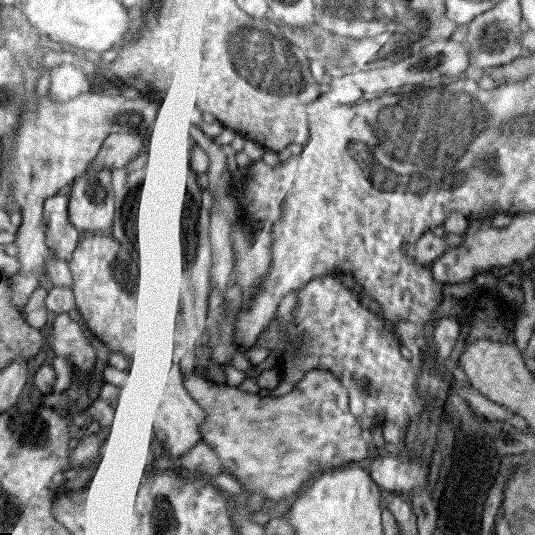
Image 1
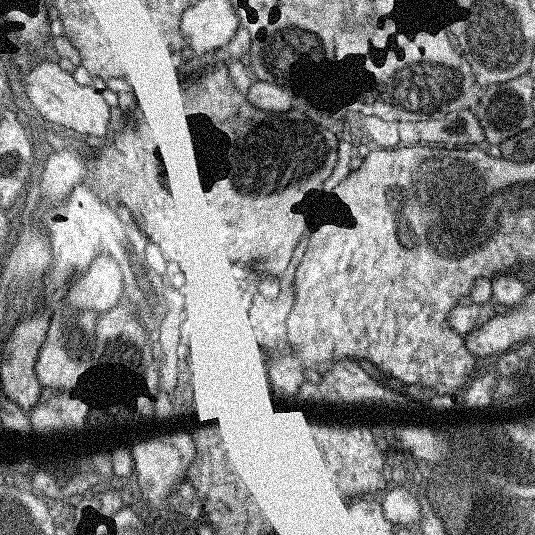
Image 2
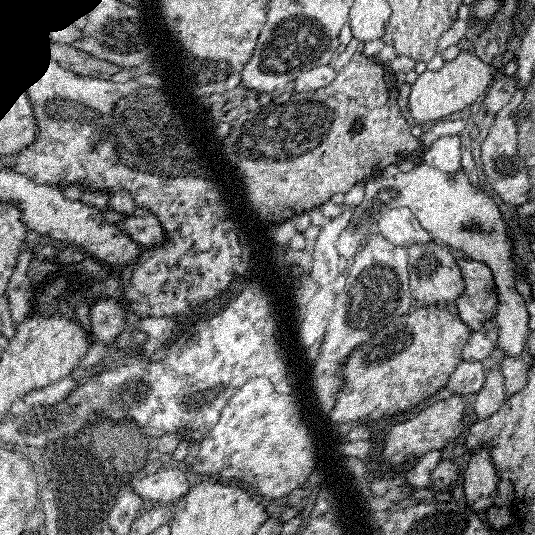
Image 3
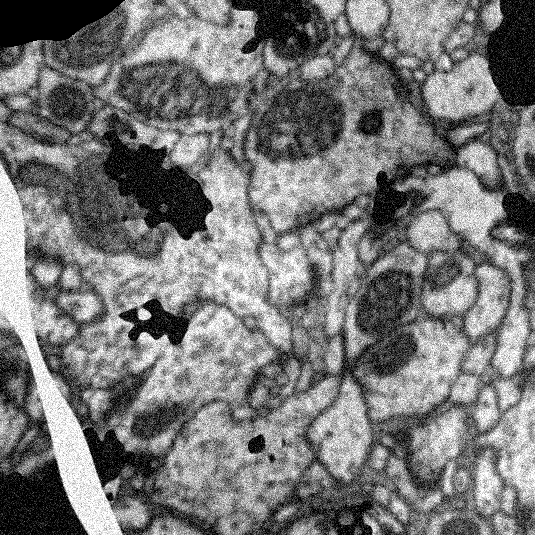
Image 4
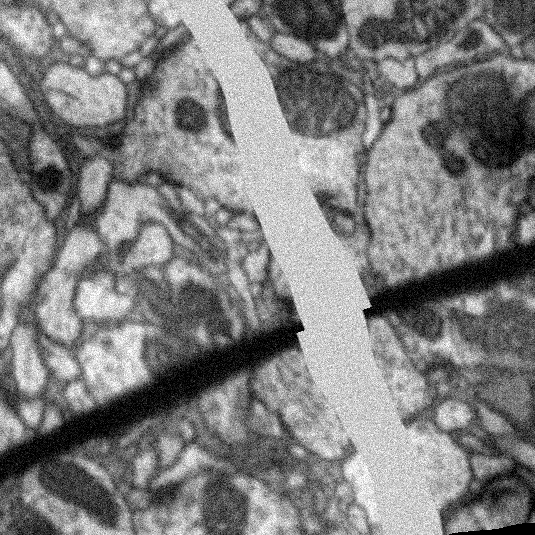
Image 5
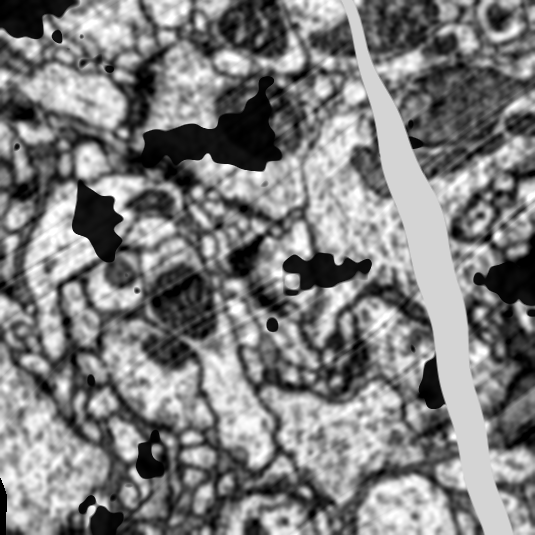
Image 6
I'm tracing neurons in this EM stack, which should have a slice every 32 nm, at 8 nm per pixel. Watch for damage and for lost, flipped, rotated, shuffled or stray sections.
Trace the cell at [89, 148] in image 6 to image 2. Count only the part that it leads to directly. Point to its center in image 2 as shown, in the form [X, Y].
[61, 168]

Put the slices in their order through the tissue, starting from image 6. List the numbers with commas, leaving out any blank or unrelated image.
6, 1, 3, 4, 2, 5

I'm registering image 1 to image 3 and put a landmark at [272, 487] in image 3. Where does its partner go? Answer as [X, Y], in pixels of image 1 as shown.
[285, 488]

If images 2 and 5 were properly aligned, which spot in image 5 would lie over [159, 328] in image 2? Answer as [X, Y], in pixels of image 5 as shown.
[223, 269]

